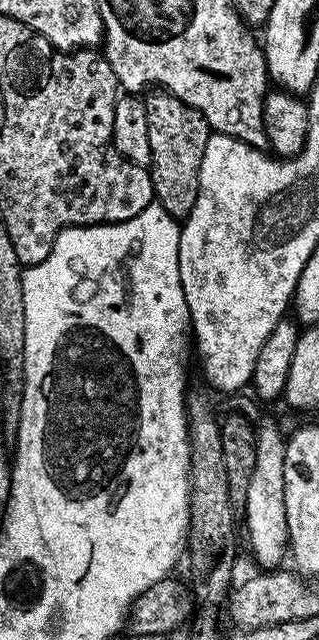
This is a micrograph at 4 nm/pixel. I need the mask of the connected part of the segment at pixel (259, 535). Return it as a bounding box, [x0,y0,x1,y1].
[241,423,288,569]

